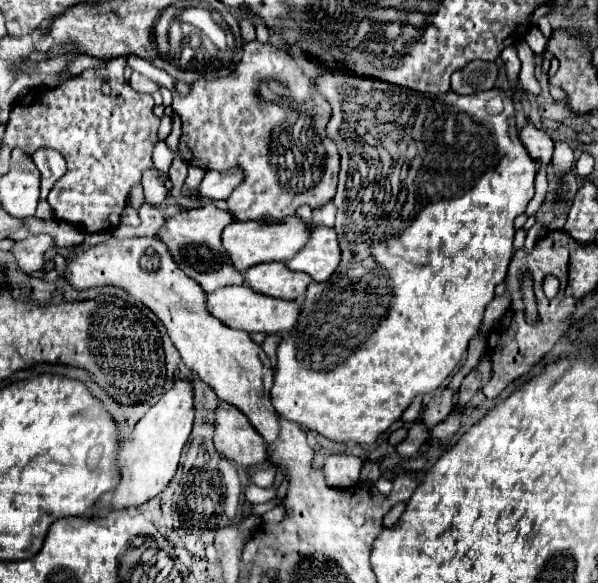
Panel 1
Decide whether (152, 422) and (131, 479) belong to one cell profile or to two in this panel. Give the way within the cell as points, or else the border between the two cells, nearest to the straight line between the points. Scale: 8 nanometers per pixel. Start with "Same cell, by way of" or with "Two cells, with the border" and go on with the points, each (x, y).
Same cell, by way of (145, 451)

